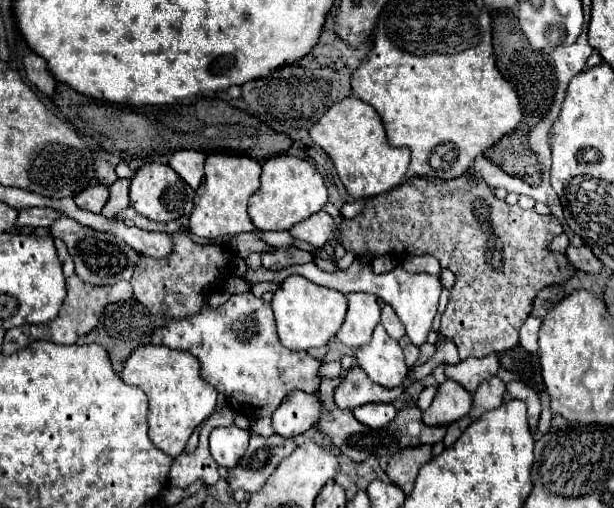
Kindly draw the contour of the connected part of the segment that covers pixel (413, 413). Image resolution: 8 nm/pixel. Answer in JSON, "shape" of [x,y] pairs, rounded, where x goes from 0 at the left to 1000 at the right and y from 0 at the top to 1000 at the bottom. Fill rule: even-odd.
{"shape":[[[550,742],[547,746],[528,746],[521,754],[521,766],[518,766],[518,785],[524,793],[524,817],[521,817],[521,829],[515,833],[515,844],[531,856],[544,880],[550,880],[564,900],[570,900],[573,907],[593,907],[599,896],[609,896],[609,900],[622,900],[622,896],[642,896],[645,888],[658,884],[661,876],[664,880],[678,880],[678,876],[707,876],[713,868],[720,868],[720,860],[726,856],[726,837],[713,837],[713,841],[697,841],[687,833],[684,825],[684,805],[681,801],[668,801],[668,805],[651,805],[642,821],[638,833],[632,833],[625,844],[619,848],[606,848],[599,844],[596,837],[590,837],[586,829],[580,829],[580,821],[570,813],[570,809],[560,809],[560,805],[550,805],[547,793],[544,793],[544,770],[541,770],[541,758],[550,754]],[[668,833],[674,833],[674,848],[668,848]]]}

